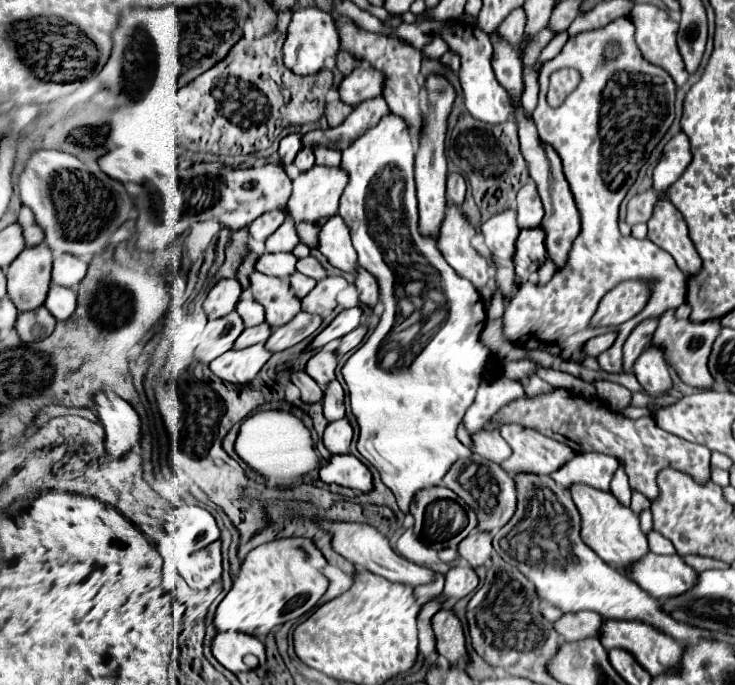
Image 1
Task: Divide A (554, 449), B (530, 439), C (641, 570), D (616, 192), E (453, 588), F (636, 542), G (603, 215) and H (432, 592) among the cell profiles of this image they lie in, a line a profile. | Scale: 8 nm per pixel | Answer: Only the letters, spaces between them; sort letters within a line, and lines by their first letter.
A B
C
D G
E
F
H

